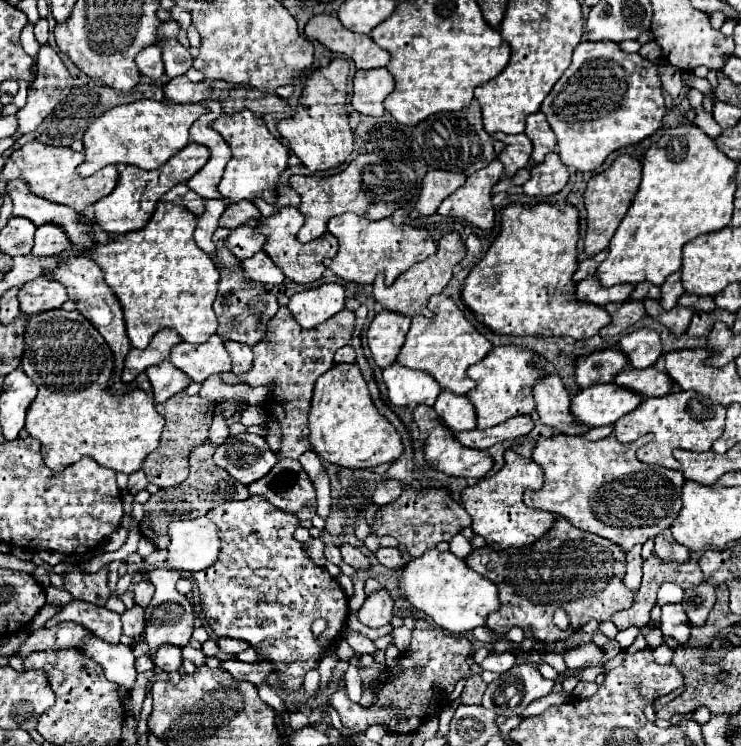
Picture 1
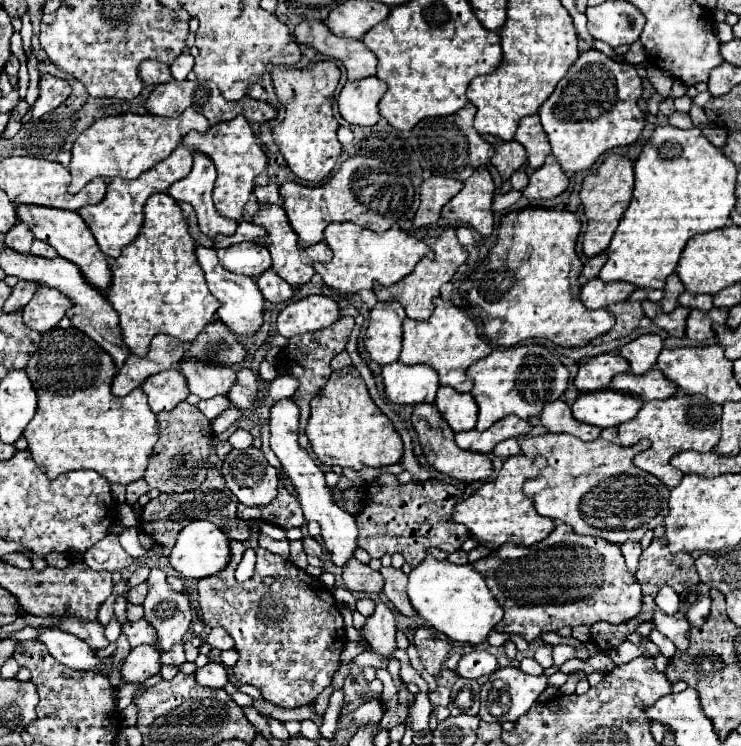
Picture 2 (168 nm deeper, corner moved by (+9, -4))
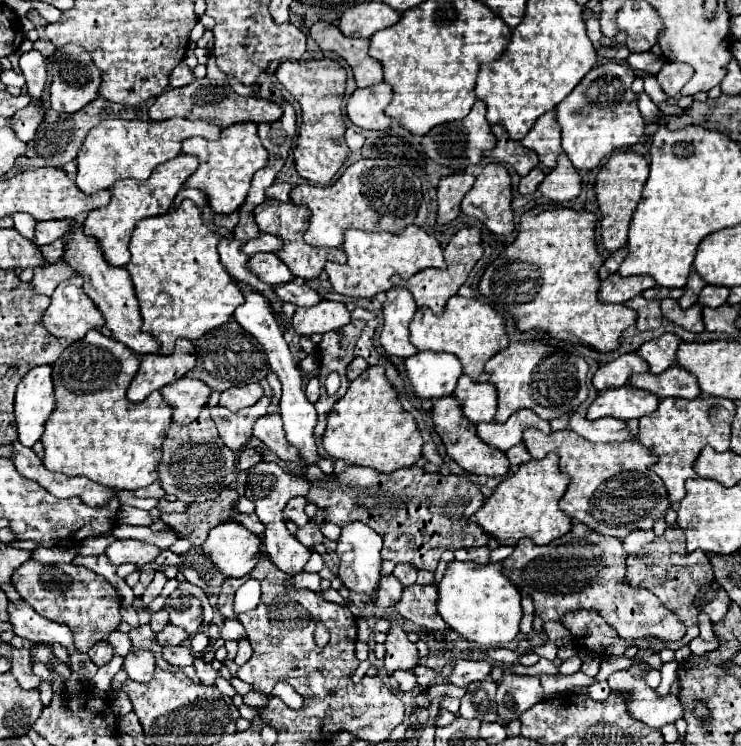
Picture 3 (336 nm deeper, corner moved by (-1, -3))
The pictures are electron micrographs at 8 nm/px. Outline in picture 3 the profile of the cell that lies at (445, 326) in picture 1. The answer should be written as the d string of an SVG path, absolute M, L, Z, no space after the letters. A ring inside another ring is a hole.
M454 295L448 299L446 309L440 317L432 315L430 309L418 309L412 323L410 323L410 343L418 351L446 351L460 359L464 375L470 375L476 383L488 381L484 373L484 363L502 351L510 341L504 331L502 317L488 305L476 299L464 299Z

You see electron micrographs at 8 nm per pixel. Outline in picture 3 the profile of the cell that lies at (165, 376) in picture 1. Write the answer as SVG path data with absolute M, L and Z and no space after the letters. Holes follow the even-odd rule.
M182 377L170 383L168 387L162 387L160 393L164 401L172 407L172 419L180 425L186 425L198 417L200 407L206 405L212 389L198 379Z

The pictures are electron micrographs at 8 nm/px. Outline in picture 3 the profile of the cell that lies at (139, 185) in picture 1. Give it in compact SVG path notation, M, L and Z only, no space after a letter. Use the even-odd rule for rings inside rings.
M180 153L174 159L158 165L146 181L120 179L118 183L112 185L112 201L106 207L90 211L84 221L84 231L88 235L94 235L100 241L104 257L106 257L106 261L110 261L110 265L124 267L130 261L128 243L130 243L136 223L146 217L164 215L166 211L170 211L176 193L180 191L184 181L196 171L196 167L198 167L198 159L194 155Z

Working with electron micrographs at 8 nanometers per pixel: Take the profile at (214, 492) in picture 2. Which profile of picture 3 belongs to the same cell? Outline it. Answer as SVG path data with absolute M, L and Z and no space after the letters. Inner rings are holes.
M226 487L216 499L204 503L190 503L188 511L184 513L162 513L162 521L172 531L180 533L180 539L188 539L194 547L198 547L204 543L208 529L240 515L234 507L238 499L240 493L236 489Z

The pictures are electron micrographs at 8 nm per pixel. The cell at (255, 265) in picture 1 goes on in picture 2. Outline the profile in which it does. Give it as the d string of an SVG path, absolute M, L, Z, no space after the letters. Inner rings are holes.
M272 270L260 274L256 284L258 284L260 292L264 294L264 298L272 304L288 302L294 296L294 288L288 282L284 282L280 276L276 276L276 272L272 272Z

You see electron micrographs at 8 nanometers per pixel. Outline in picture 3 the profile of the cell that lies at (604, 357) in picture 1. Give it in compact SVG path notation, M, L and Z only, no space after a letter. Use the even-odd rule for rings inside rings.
M626 353L626 355L620 355L618 359L614 359L610 363L600 365L592 377L592 385L598 391L622 387L622 385L626 385L630 375L644 373L644 371L648 371L648 363L636 353Z

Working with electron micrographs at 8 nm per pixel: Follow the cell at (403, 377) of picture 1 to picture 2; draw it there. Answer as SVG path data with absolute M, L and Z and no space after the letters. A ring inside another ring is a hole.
M392 362L382 368L386 396L394 404L432 404L440 386L438 374L428 364L400 364Z

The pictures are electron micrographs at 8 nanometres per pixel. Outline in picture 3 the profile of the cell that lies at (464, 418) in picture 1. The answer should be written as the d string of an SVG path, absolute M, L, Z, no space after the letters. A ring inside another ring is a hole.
M462 375L454 397L458 399L462 413L474 425L482 421L492 421L496 413L496 389L490 383L474 383L468 375Z

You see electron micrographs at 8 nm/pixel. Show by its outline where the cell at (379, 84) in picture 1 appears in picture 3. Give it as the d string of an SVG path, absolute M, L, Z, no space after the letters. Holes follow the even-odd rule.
M378 83L366 89L356 89L346 105L348 119L362 129L386 129L390 117L384 113L392 101L392 87L388 83Z

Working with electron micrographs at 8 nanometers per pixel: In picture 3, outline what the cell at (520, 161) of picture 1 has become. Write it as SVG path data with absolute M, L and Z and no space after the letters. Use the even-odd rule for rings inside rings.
M494 125L492 131L494 131L496 141L498 141L496 149L490 151L490 157L494 161L514 167L514 171L518 175L528 175L528 171L538 165L538 153L532 149L526 149L520 141L512 141L504 127Z

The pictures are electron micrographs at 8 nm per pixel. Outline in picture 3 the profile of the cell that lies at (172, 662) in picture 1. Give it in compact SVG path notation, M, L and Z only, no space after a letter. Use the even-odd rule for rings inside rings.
M134 651L124 657L124 669L132 681L146 683L156 671L156 661L152 651Z

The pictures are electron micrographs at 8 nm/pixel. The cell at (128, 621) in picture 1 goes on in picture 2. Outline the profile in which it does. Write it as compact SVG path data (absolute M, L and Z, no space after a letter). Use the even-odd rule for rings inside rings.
M138 620L138 622L132 622L132 624L126 622L124 634L128 636L130 646L138 646L138 644L156 646L156 630L146 620Z

